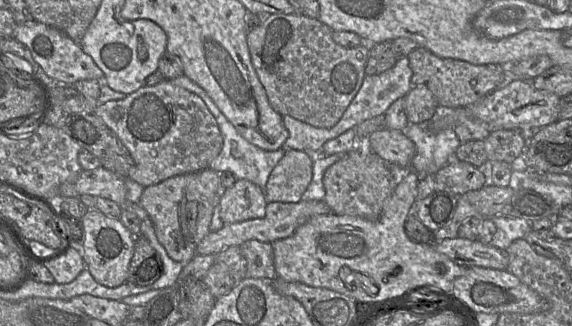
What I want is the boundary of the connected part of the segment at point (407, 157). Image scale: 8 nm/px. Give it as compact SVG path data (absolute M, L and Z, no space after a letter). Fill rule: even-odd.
M400 130L376 131L370 135L369 144L391 167L409 168L416 153L414 143Z

